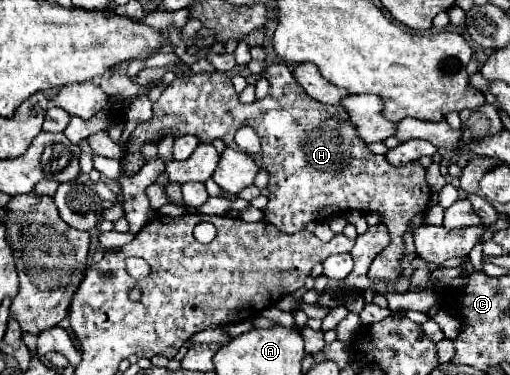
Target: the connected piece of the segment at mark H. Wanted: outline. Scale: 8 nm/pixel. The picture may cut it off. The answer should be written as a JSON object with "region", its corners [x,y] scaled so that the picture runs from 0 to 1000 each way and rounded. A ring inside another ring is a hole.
{"region":[[[541,168],[529,173],[518,195],[518,205],[529,216],[529,248],[518,264],[502,264],[498,275],[482,280],[471,269],[471,253],[459,243],[455,216],[443,195],[412,195],[412,200],[376,200],[369,211],[361,205],[345,205],[333,227],[325,227],[325,237],[318,243],[314,264],[302,275],[302,312],[278,333],[271,333],[271,344],[263,344],[259,355],[259,381],[247,397],[243,413],[243,435],[247,435],[247,467],[267,461],[278,440],[282,424],[275,413],[275,387],[282,376],[314,376],[325,360],[388,360],[392,376],[416,376],[424,365],[431,365],[443,392],[463,392],[459,381],[459,355],[471,333],[490,333],[502,344],[506,365],[510,365],[510,408],[498,413],[502,435],[510,451],[522,451],[529,467],[529,525],[525,525],[525,547],[514,557],[518,563],[518,584],[525,595],[533,595],[537,605],[545,605],[549,616],[561,621],[580,621],[592,616],[608,589],[631,589],[647,573],[659,568],[678,568],[678,563],[710,563],[710,568],[741,568],[749,579],[749,600],[761,605],[765,621],[765,648],[761,659],[729,696],[725,723],[722,723],[722,744],[729,755],[780,755],[784,749],[784,707],[788,707],[788,685],[792,685],[792,637],[788,627],[800,616],[804,589],[827,568],[839,541],[843,541],[843,499],[831,477],[831,445],[812,429],[788,445],[773,445],[765,435],[757,435],[753,413],[733,413],[729,403],[722,403],[718,381],[710,381],[710,371],[702,371],[702,360],[694,360],[694,339],[686,339],[686,317],[678,317],[678,296],[671,296],[671,285],[663,280],[631,280],[620,264],[608,264],[592,232],[580,221],[580,211],[573,205],[569,184],[557,168]]]}

